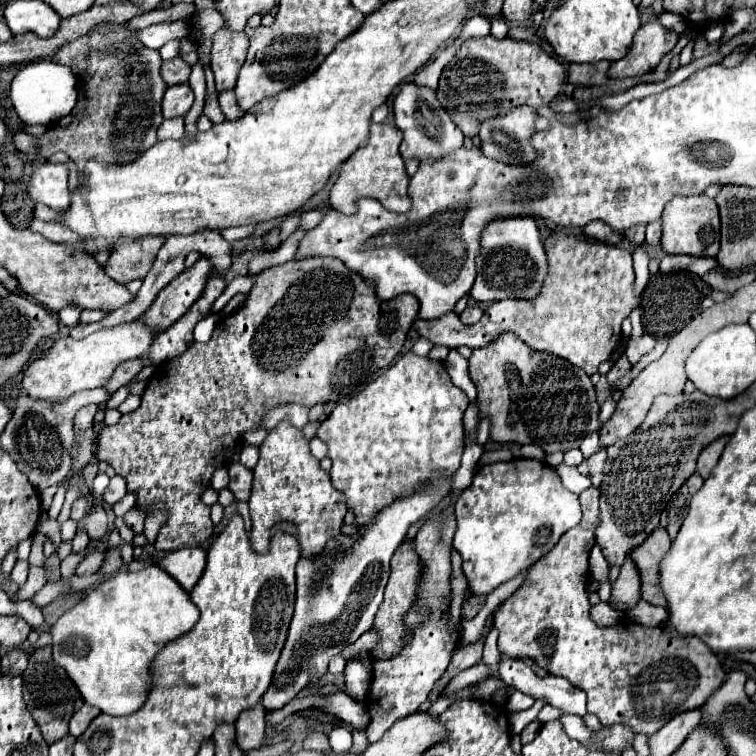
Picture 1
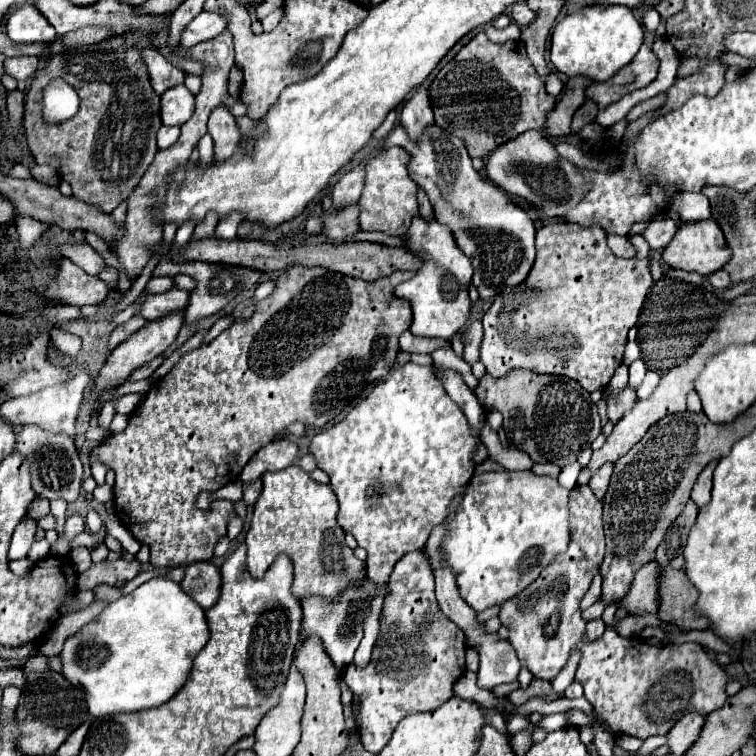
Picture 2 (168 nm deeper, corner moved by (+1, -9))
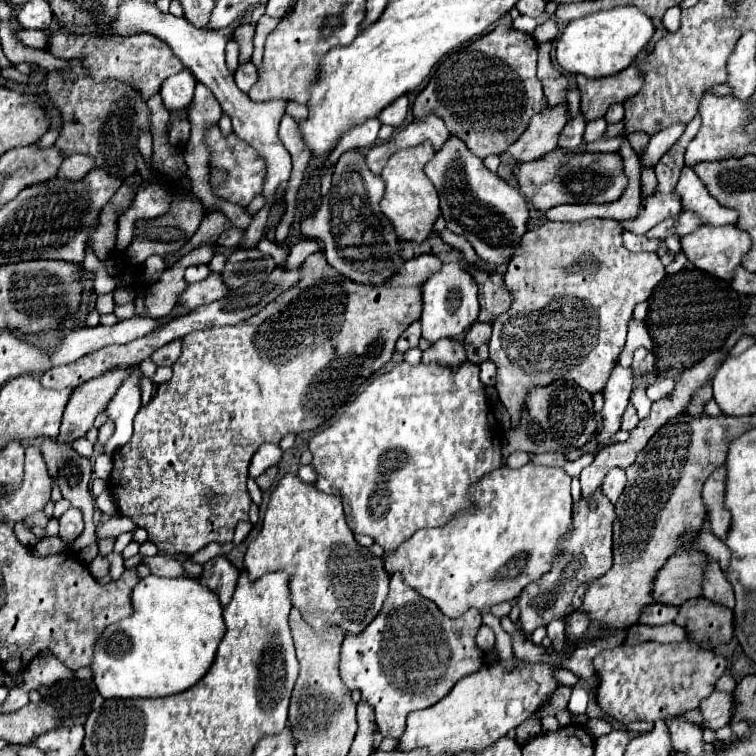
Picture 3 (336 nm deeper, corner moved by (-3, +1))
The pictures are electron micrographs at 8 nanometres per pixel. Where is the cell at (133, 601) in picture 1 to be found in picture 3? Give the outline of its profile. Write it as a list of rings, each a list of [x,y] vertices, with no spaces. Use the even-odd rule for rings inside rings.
[[[142,578],[132,592],[134,614],[104,630],[94,650],[94,684],[104,698],[164,698],[192,688],[212,666],[218,644],[226,634],[218,596],[194,578]]]

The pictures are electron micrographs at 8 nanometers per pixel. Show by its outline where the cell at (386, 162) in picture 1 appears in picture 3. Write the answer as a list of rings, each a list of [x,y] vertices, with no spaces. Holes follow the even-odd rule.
[[[430,142],[418,144],[414,148],[408,150],[400,150],[396,154],[392,154],[392,158],[388,160],[388,164],[382,170],[382,180],[386,182],[386,194],[382,198],[382,212],[386,214],[386,218],[392,222],[396,234],[402,240],[408,242],[422,242],[426,240],[432,230],[434,230],[434,222],[440,216],[440,200],[436,194],[434,184],[430,184],[428,176],[424,174],[424,166],[434,158],[434,148]]]

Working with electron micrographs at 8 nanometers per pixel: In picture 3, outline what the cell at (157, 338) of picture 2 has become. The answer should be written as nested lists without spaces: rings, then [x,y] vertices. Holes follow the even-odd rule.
[[[128,368],[112,370],[76,388],[64,410],[58,442],[72,444],[74,440],[86,436],[86,432],[94,424],[94,418],[106,408],[106,404],[116,394],[120,382],[126,376],[128,376]]]

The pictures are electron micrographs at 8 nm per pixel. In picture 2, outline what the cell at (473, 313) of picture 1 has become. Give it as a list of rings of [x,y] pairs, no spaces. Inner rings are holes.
[[[474,320],[462,332],[462,342],[464,342],[464,356],[462,358],[468,364],[472,364],[472,362],[478,360],[480,340],[482,340],[482,324],[480,324],[480,320]]]

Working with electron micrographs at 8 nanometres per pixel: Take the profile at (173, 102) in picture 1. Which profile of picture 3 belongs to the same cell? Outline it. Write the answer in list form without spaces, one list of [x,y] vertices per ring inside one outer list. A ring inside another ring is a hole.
[[[186,68],[182,72],[166,78],[162,82],[162,88],[160,88],[164,106],[168,110],[188,106],[192,102],[192,96],[194,96],[194,86],[196,86],[196,78]]]

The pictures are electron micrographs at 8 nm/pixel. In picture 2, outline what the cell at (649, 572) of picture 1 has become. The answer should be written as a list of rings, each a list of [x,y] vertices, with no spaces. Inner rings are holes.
[[[670,566],[660,568],[658,578],[658,618],[664,622],[674,622],[684,630],[704,630],[708,628],[706,618],[698,618],[692,612],[696,590],[690,586],[684,572]]]

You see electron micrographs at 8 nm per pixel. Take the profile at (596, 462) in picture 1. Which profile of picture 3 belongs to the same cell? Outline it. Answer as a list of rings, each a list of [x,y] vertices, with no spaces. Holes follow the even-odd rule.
[[[612,468],[602,484],[602,492],[608,500],[612,500],[612,504],[618,502],[618,496],[624,492],[626,488],[626,472],[620,468]]]

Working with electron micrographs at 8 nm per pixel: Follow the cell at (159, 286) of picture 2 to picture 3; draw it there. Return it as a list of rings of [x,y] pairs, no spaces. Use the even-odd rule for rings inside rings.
[[[198,264],[198,266],[188,266],[188,268],[186,268],[186,282],[188,282],[188,284],[200,282],[200,280],[204,280],[206,276],[210,276],[210,268],[208,268],[206,264]]]

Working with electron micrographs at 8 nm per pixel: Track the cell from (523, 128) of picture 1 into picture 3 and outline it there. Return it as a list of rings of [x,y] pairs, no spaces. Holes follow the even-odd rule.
[[[554,150],[540,160],[512,164],[520,190],[534,204],[534,208],[546,212],[558,204],[610,204],[616,202],[626,186],[624,162],[618,152],[562,152]]]

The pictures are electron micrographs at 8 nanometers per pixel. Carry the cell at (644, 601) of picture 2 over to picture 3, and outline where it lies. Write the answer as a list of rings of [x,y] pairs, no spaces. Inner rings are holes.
[[[682,550],[672,556],[654,580],[654,600],[678,606],[694,596],[702,596],[702,576],[706,564],[706,556],[698,550]]]

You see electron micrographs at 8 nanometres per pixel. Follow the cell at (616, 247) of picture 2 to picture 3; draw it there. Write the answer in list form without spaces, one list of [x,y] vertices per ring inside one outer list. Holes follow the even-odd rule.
[[[624,232],[622,238],[624,238],[624,246],[630,252],[656,252],[660,246],[660,240],[648,240],[646,236],[638,236],[632,232]]]

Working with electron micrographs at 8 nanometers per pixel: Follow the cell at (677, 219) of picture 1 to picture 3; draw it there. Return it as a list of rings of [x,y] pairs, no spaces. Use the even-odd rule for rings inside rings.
[[[704,224],[696,232],[682,238],[682,250],[684,250],[686,258],[694,266],[698,266],[700,270],[706,270],[712,276],[722,278],[722,280],[732,280],[734,278],[734,268],[738,268],[742,264],[742,258],[750,248],[752,248],[750,236],[746,232],[742,232],[740,228],[736,228],[736,226],[710,226],[710,224]]]

